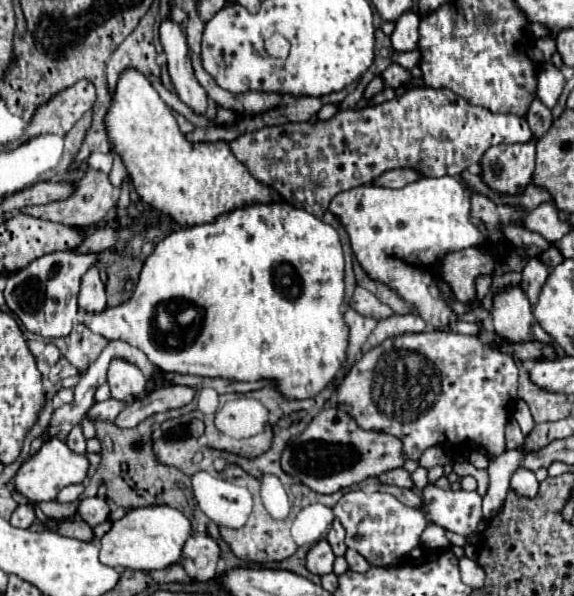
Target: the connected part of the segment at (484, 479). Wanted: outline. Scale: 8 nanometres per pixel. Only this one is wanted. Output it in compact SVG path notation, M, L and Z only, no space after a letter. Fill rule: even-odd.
M470 462L453 464L453 471L462 478L463 476L471 475L474 478L480 477L480 489L477 492L481 497L484 497L489 486L489 477L487 469L477 469Z

